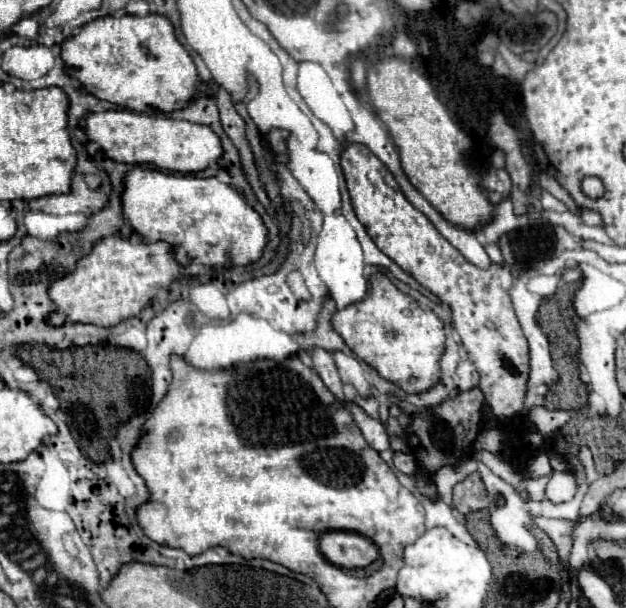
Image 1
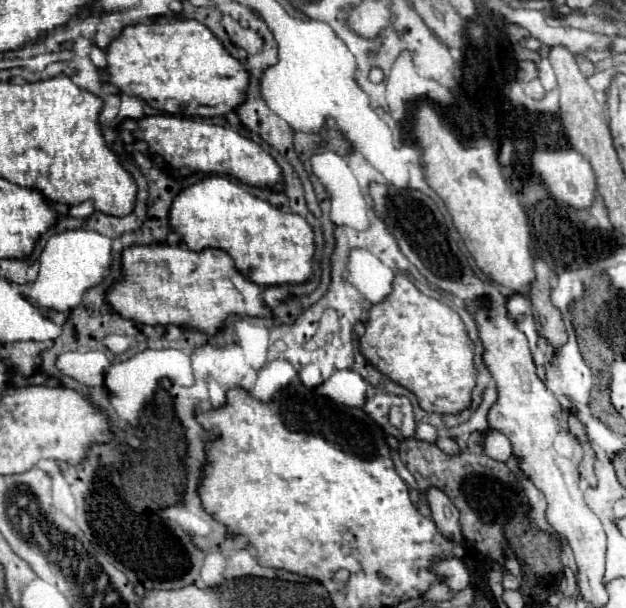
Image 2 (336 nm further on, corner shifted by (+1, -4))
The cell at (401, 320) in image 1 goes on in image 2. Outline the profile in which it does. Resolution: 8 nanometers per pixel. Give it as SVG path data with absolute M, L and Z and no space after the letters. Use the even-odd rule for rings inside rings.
M396 274L394 290L384 302L370 308L370 318L366 322L366 334L360 338L362 352L382 374L386 374L396 384L408 388L416 394L420 406L426 412L438 414L460 414L472 406L472 390L476 386L476 366L474 366L474 342L468 338L466 326L456 310L422 294L404 274Z

